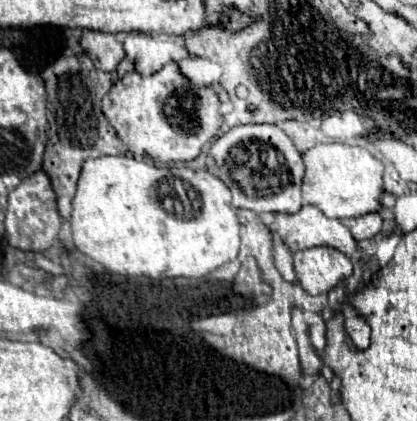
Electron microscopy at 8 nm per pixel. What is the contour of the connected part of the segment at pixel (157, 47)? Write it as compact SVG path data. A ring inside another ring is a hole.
M128 34L124 40L124 50L128 60L136 66L142 76L158 72L170 60L188 58L184 38L180 36L148 36L148 34Z

